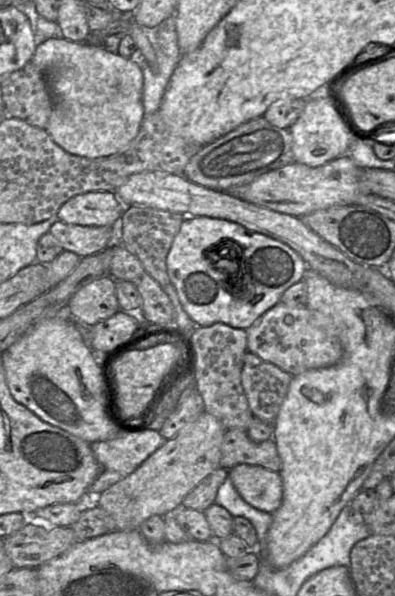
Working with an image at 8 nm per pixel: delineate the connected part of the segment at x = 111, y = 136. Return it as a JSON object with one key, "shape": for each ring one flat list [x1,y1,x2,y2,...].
{"shape":[[52,37,36,48,31,62,45,76,52,100,52,111,45,130,66,152,90,159,114,155,137,136,144,118,143,73,135,59,111,53,103,46]]}

